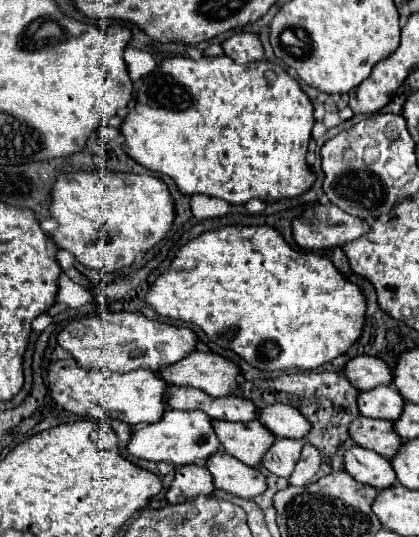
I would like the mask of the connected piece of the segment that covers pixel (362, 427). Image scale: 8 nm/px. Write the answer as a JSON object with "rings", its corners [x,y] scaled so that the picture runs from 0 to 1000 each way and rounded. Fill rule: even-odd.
{"rings":[[[854,778],[840,782],[831,793],[835,816],[854,823],[854,831],[893,838],[916,853],[936,853],[940,842],[955,834],[959,816],[945,812],[936,797],[936,782],[893,782],[893,778]]]}

